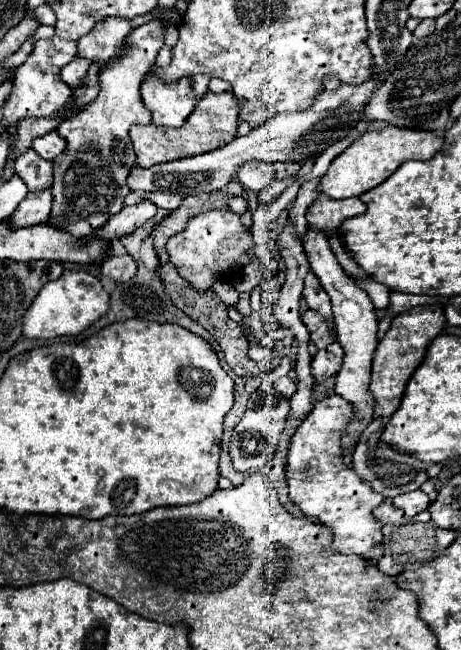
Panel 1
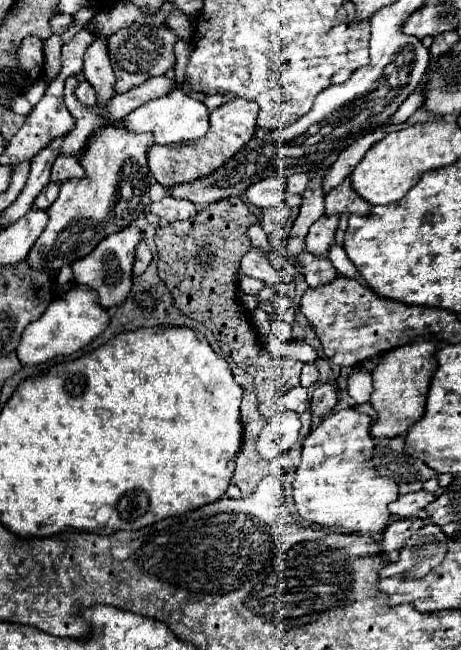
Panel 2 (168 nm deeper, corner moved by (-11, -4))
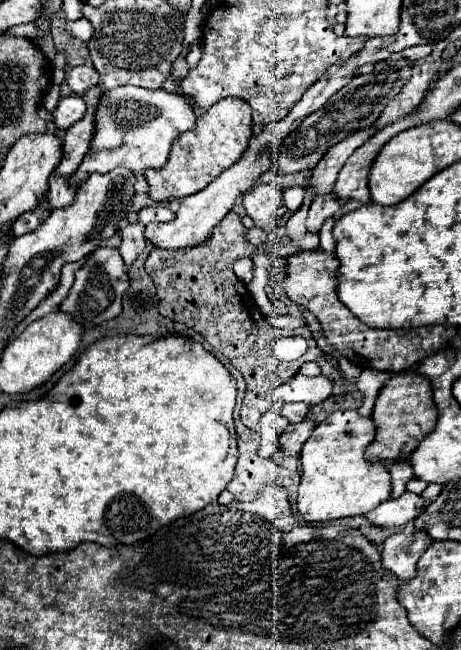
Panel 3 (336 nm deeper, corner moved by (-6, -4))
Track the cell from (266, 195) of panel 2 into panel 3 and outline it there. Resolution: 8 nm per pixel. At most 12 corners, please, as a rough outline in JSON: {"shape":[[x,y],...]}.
{"shape":[[260,184],[244,194],[244,208],[256,226],[274,232],[282,188]]}

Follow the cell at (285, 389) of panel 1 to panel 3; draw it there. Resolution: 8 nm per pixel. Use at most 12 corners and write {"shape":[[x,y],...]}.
{"shape":[[302,402],[282,406],[284,414],[292,424],[300,422],[310,406]]}

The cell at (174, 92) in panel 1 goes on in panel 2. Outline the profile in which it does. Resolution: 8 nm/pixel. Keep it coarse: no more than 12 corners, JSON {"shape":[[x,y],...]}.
{"shape":[[181,88],[135,108],[119,124],[161,146],[197,140],[209,110]]}

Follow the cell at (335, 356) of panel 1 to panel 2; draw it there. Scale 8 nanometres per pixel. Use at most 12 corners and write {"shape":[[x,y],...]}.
{"shape":[[319,384],[311,396],[313,422],[337,406],[333,384]]}

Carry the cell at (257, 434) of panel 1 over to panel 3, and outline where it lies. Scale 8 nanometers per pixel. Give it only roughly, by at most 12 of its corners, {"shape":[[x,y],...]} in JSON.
{"shape":[[278,412],[260,418],[260,456],[278,450],[278,438],[290,422]]}

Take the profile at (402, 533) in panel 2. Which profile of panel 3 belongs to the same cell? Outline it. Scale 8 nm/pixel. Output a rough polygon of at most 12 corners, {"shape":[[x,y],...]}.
{"shape":[[424,530],[382,542],[382,566],[410,580],[432,544]]}

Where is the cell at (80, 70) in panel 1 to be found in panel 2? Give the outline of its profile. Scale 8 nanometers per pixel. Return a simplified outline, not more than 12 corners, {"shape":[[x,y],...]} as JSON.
{"shape":[[85,80],[77,86],[75,96],[83,106],[93,106],[95,90]]}

